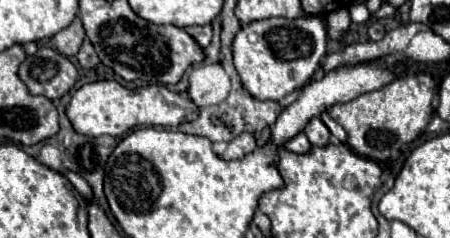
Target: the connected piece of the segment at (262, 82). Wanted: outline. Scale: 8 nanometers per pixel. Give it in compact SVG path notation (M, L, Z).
M301 16L301 18L265 18L265 20L253 20L245 28L241 28L233 40L233 64L235 70L245 86L245 90L257 98L257 100L281 100L283 96L291 94L293 90L303 88L315 70L321 64L321 58L327 52L327 34L325 24L319 16Z

